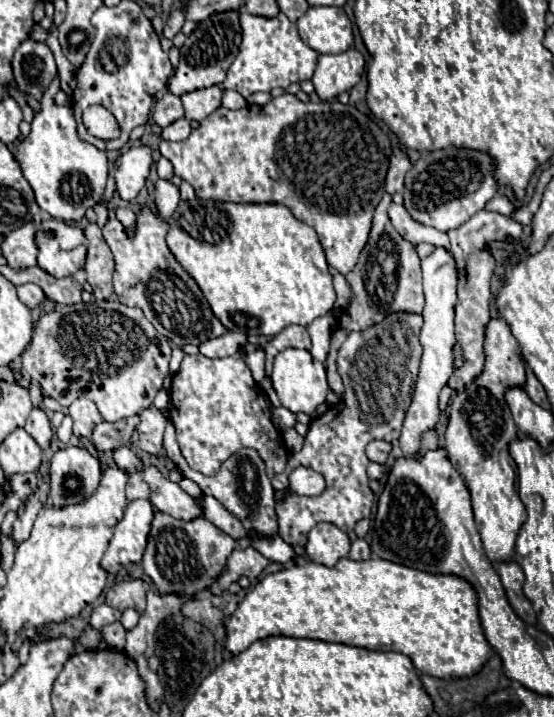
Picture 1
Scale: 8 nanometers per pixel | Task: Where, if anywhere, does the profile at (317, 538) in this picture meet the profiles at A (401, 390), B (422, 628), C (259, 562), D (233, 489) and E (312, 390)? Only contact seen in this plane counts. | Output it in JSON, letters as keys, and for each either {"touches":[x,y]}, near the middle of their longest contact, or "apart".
{"A":{"touches":[326,522]},"B":{"touches":[324,564]},"C":"apart","D":"apart","E":"apart"}

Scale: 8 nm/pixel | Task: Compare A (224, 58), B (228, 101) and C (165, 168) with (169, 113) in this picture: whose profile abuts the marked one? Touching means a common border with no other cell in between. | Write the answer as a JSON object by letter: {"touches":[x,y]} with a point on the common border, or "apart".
{"A":{"touches":[173,94]},"B":"apart","C":"apart"}

